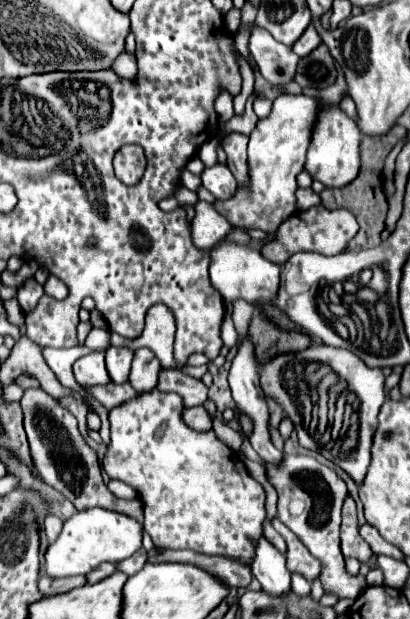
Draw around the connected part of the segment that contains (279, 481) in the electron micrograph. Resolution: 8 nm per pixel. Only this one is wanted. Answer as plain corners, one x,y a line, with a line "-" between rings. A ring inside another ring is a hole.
286,456
280,468
266,466
270,482
278,490
278,518
306,544
312,556
322,562
322,586
338,594
340,598
356,598
368,584
366,578
350,576
344,568
344,556
340,554
340,510
348,496
346,484
334,470
320,464
310,456
-
294,502
302,502
298,510
292,510

